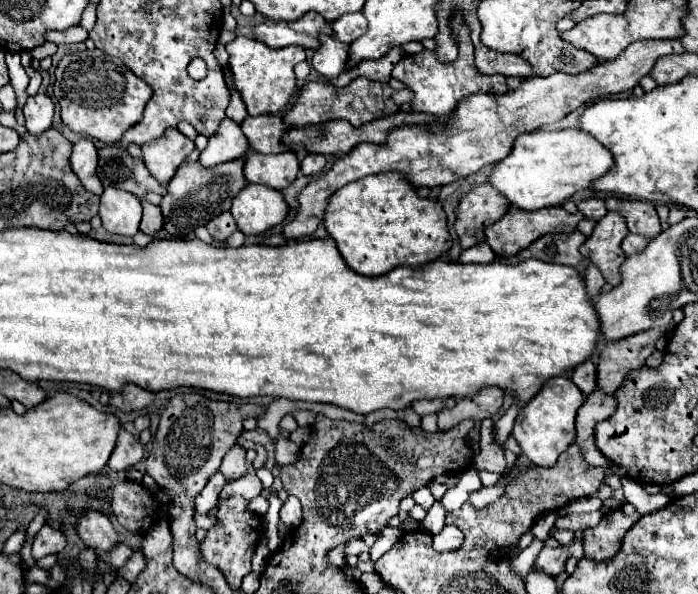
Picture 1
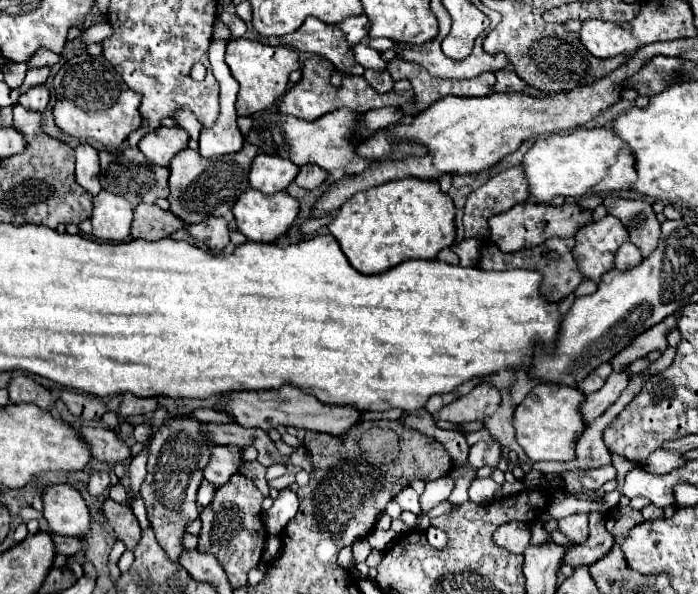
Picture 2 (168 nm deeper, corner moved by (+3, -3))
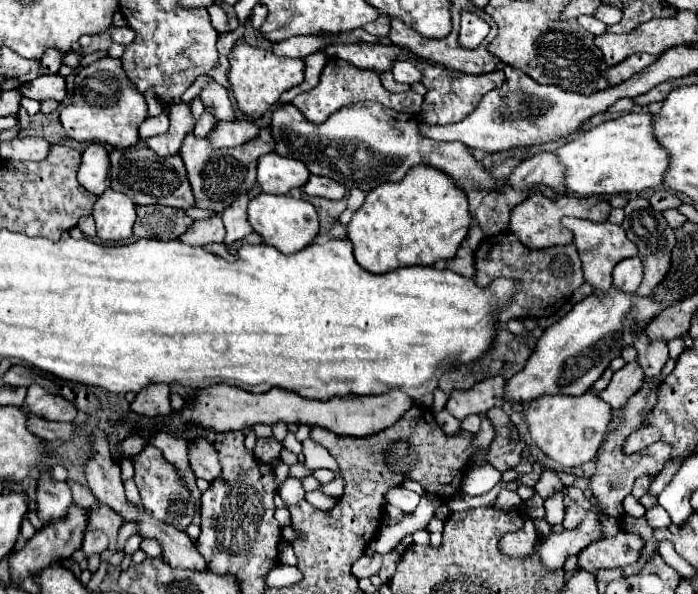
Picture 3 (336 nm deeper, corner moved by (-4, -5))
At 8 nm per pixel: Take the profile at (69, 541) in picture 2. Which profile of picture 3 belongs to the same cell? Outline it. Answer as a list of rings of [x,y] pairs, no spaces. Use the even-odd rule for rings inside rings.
[[[87,530],[81,550],[85,552],[87,558],[93,554],[101,554],[103,550],[107,550],[107,536],[99,530]]]

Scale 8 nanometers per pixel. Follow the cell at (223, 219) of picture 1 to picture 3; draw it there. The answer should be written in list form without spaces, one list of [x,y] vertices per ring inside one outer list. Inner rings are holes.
[[[213,216],[207,220],[195,220],[185,234],[179,236],[181,242],[189,246],[205,246],[205,244],[223,244],[225,242],[225,226],[221,216]]]

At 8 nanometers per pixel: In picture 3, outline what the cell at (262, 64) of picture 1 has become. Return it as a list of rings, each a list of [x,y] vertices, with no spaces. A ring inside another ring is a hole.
[[[235,44],[227,58],[229,58],[229,64],[231,64],[229,82],[231,82],[231,88],[233,88],[237,106],[245,116],[251,116],[251,118],[263,116],[275,102],[279,102],[279,96],[285,90],[303,82],[305,64],[299,58],[277,56],[271,50],[255,48],[255,46],[249,46],[249,44]]]

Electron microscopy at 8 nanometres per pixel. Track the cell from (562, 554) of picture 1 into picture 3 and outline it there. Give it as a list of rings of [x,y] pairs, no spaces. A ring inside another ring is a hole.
[[[619,532],[613,538],[601,538],[581,550],[581,554],[577,556],[579,568],[589,570],[593,574],[601,568],[623,568],[639,558],[641,548],[643,540],[637,534]]]

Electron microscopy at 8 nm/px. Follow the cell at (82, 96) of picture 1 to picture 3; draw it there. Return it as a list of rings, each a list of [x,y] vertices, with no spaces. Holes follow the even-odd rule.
[[[101,58],[85,68],[79,68],[73,80],[71,102],[61,110],[65,132],[79,142],[105,142],[115,148],[131,148],[139,142],[139,126],[147,118],[147,102],[127,78],[121,62]]]

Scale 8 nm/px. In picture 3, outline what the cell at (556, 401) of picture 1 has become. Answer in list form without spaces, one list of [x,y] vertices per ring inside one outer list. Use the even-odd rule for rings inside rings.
[[[591,390],[581,396],[541,396],[537,400],[531,400],[529,408],[525,410],[525,422],[529,426],[533,442],[543,454],[553,458],[561,466],[581,466],[589,460],[595,460],[609,420],[611,406]]]

